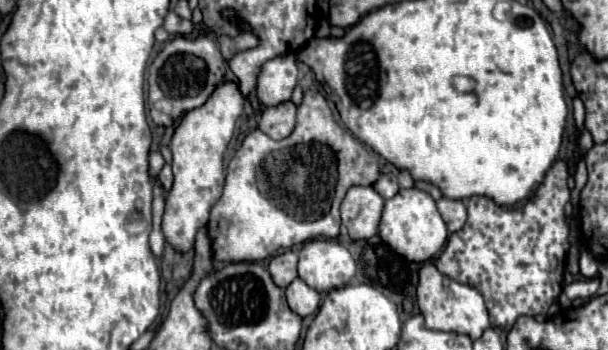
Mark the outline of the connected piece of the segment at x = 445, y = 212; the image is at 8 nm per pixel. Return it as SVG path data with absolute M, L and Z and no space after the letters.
M440 198L438 202L438 210L448 226L450 232L458 232L464 222L466 222L466 206L462 200L450 200L450 198Z

